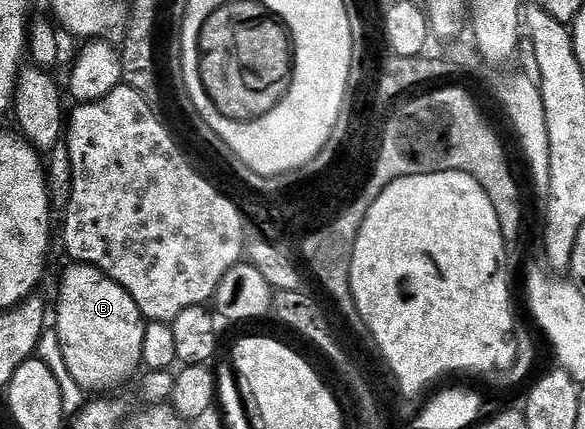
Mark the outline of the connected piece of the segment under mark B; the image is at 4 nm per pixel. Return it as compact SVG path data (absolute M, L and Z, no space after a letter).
M78 262L69 266L59 282L53 329L70 377L84 392L101 394L121 387L142 367L147 321L132 295L99 268Z

